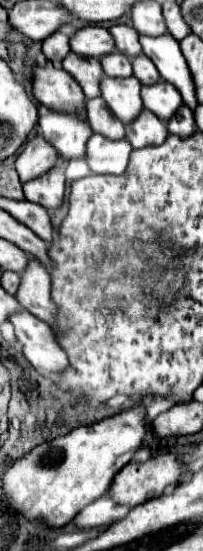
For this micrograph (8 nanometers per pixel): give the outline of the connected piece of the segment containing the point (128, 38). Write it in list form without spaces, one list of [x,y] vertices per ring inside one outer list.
[[[111,26],[111,28],[109,28],[109,34],[113,36],[115,48],[117,48],[121,54],[127,54],[129,58],[141,54],[139,34],[137,34],[135,28],[129,28],[129,26]]]

